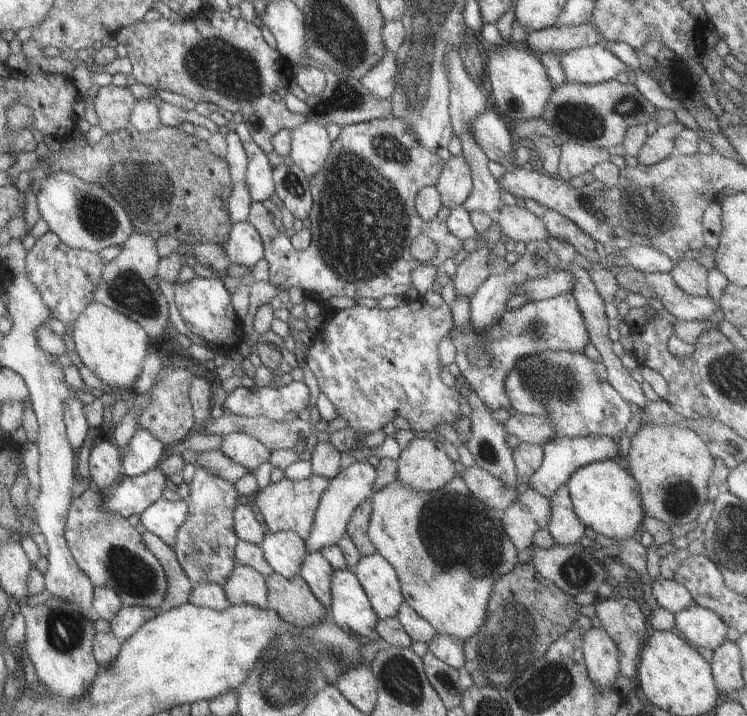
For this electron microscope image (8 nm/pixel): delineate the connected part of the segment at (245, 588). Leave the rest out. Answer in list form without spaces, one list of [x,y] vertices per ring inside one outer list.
[[[235,563],[222,584],[227,604],[250,604],[268,609],[268,592],[265,579],[253,568]]]

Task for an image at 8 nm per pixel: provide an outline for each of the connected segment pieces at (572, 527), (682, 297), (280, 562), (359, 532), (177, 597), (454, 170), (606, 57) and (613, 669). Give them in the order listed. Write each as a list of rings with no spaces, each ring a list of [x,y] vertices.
[[[563,484],[552,492],[550,499],[550,521],[545,530],[554,538],[557,545],[577,544],[585,530],[573,512],[567,487]]]
[[[609,265],[608,268],[615,276],[620,294],[627,292],[639,292],[641,296],[648,298],[656,298],[660,300],[663,308],[679,320],[704,320],[709,315],[713,316],[714,310],[717,308],[717,302],[711,297],[694,297],[687,295],[673,282],[669,273],[650,273],[633,267],[620,267],[619,265]]]
[[[291,531],[267,534],[257,545],[274,572],[285,578],[297,575],[303,559],[308,555],[304,540]]]
[[[370,499],[362,500],[361,504],[351,513],[344,532],[361,556],[376,552],[366,535],[371,509]]]
[[[140,530],[143,544],[151,551],[151,554],[159,561],[166,578],[166,591],[160,610],[166,611],[180,604],[188,602],[188,596],[192,589],[190,580],[181,570],[171,547],[165,544],[151,532]]]
[[[462,155],[444,158],[444,167],[434,184],[440,203],[450,209],[459,206],[469,196],[471,185],[469,167]]]
[[[585,45],[570,51],[564,52],[559,58],[558,63],[563,72],[566,83],[593,84],[615,78],[618,72],[625,72],[626,66],[621,59],[604,49],[600,45]]]
[[[590,626],[581,648],[589,680],[601,691],[616,690],[613,682],[618,673],[618,650],[609,635],[599,627]]]

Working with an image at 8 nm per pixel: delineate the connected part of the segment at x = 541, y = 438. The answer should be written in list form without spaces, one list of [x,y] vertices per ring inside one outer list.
[[[514,412],[502,425],[507,434],[513,434],[521,443],[543,446],[551,437],[556,436],[545,415],[524,415]]]

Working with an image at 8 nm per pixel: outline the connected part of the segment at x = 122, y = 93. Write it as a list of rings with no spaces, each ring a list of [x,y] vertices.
[[[109,83],[99,87],[92,104],[100,128],[106,134],[122,129],[128,124],[131,107],[135,101],[127,86],[118,87]]]

